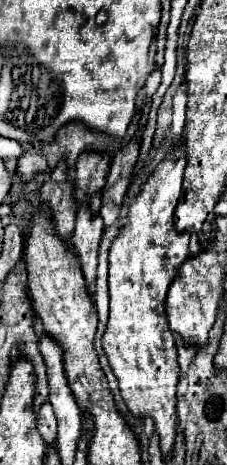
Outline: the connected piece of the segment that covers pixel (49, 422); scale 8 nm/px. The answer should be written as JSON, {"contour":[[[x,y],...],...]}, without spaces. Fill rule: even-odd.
{"contour":[[[45,401],[39,407],[37,429],[39,429],[41,437],[45,439],[45,443],[49,443],[49,439],[55,439],[55,435],[57,435],[57,421],[55,421],[55,413],[53,413],[53,407],[49,401]]]}

